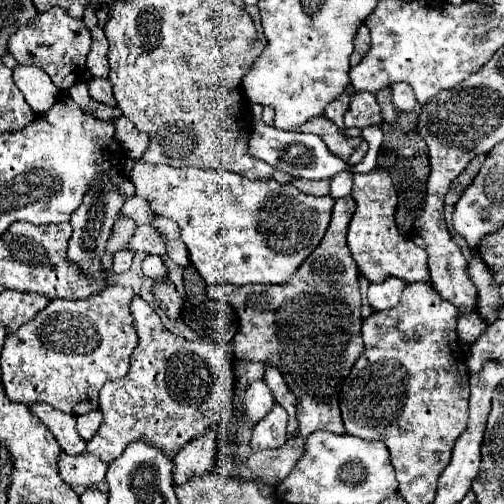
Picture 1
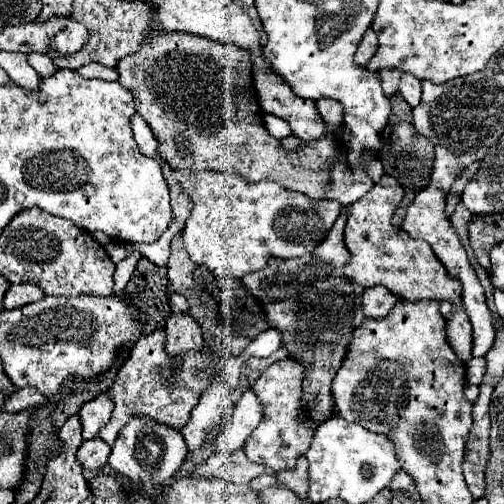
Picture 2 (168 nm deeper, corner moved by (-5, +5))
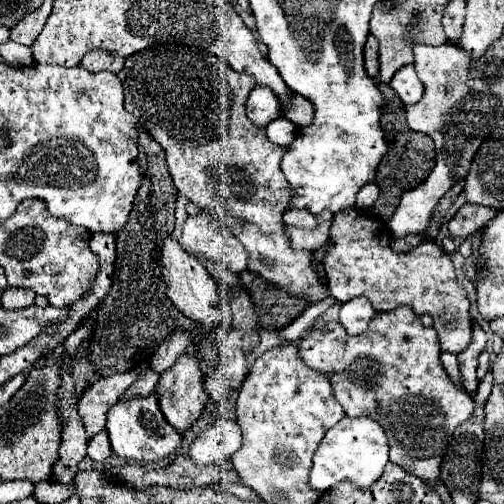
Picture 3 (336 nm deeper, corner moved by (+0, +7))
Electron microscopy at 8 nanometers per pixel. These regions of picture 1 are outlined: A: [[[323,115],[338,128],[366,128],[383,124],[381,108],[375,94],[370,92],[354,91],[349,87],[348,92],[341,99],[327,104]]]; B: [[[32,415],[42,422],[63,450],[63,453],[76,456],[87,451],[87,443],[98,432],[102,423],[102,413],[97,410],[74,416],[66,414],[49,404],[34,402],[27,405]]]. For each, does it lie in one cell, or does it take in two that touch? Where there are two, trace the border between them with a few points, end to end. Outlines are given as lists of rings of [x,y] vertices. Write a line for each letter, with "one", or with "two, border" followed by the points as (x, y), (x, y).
A: two, border (354, 91), (348, 99), (348, 106), (344, 113), (345, 123)
B: two, border (76, 416), (77, 433), (86, 443)

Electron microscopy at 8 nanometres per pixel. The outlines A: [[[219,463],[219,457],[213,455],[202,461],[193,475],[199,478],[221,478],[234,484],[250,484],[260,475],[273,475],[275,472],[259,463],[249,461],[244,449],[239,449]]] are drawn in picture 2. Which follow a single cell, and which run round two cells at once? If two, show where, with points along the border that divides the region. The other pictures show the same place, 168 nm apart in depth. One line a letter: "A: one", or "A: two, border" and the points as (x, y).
A: one

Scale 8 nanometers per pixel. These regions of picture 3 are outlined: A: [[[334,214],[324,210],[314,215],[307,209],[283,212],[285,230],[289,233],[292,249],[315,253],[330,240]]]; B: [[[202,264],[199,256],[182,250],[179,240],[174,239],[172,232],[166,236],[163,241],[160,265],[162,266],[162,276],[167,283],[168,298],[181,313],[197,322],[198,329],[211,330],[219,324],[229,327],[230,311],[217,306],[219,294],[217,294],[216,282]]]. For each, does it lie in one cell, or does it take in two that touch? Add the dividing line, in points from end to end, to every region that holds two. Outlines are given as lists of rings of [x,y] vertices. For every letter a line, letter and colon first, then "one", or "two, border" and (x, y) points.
A: one
B: one

